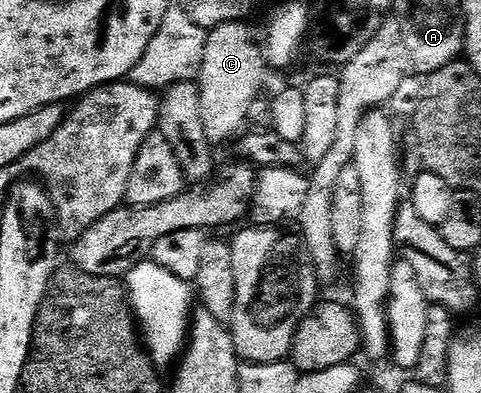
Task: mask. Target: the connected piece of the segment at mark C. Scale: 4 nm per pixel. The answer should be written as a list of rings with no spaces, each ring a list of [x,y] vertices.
[[[244,21],[225,22],[222,26],[212,27],[205,39],[199,85],[207,138],[214,144],[242,133],[241,125],[244,127],[249,120],[251,100],[259,97],[265,82],[267,55],[252,28],[245,25]]]

